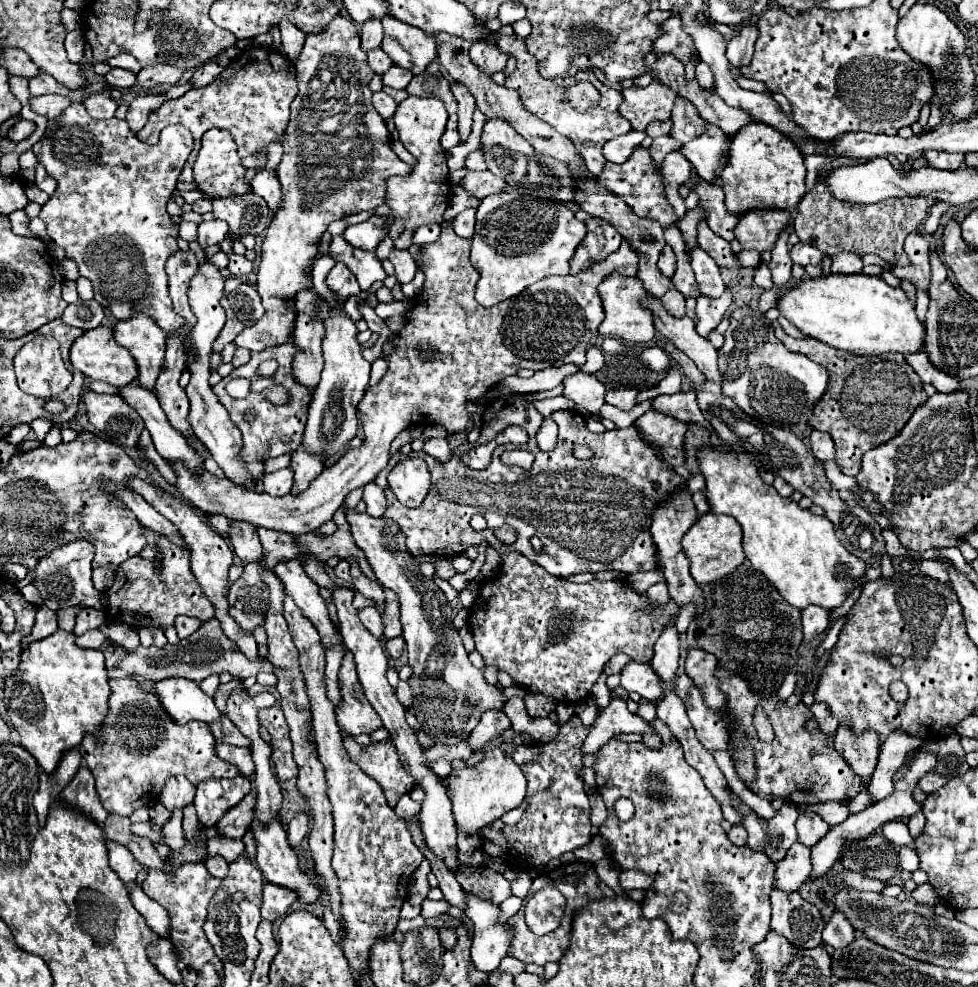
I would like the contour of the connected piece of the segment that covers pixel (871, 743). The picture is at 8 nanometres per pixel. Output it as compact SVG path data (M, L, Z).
M844 724L838 726L836 740L834 740L836 752L846 760L846 764L852 768L856 776L862 778L864 788L868 788L872 780L872 772L878 762L878 740L874 732L864 732L864 736L852 736Z

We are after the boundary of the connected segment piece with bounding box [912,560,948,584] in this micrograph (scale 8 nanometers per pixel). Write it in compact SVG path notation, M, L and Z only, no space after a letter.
M912 560L912 564L924 574L924 576L930 576L930 578L936 578L940 582L946 582L948 584L948 578L944 576L944 566L936 560Z

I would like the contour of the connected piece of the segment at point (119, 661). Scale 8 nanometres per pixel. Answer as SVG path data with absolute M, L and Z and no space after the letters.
M214 616L206 622L202 622L202 626L190 636L180 640L176 646L168 644L164 648L144 648L138 646L136 652L126 652L126 648L118 646L118 644L104 644L100 646L100 650L106 656L106 668L108 668L108 676L128 676L128 674L138 674L144 680L164 680L164 678L188 678L194 682L200 682L204 678L208 678L210 674L222 674L222 672L230 672L234 678L248 678L248 676L256 676L258 672L276 672L276 666L264 658L264 660L248 660L242 650L228 640L228 636L224 634L220 620Z

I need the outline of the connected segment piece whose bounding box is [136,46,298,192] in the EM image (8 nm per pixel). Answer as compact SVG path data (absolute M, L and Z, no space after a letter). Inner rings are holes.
M250 46L242 50L206 88L188 90L184 96L176 100L166 100L160 108L148 114L146 126L136 134L144 144L156 144L158 134L168 124L182 124L194 136L194 150L188 156L178 186L178 192L198 190L198 184L192 174L192 166L196 154L200 150L200 138L210 128L228 130L238 146L238 156L242 158L244 166L264 168L268 162L268 146L272 142L282 142L290 118L290 104L298 92L296 86L296 72L292 60L288 60L282 52L274 50L272 46ZM256 160L256 164L254 164Z

